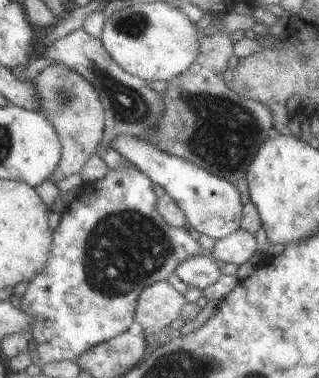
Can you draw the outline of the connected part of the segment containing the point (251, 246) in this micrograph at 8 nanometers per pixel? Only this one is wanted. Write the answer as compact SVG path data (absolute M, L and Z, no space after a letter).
M239 228L229 236L216 240L210 252L215 260L239 266L257 253L257 240L254 234Z

